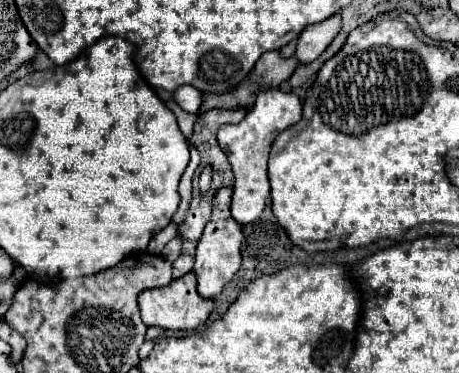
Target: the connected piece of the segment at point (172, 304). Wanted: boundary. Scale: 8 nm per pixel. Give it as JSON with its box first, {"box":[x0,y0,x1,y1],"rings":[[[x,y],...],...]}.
{"box":[138,275,214,329],"rings":[[[184,275],[180,279],[174,279],[172,283],[168,283],[166,287],[158,287],[158,289],[146,289],[140,293],[138,297],[138,305],[140,305],[140,313],[142,313],[142,321],[152,327],[162,327],[162,329],[196,329],[198,325],[202,325],[208,315],[214,309],[214,301],[212,299],[204,299],[198,295],[196,291],[196,275]]]}

